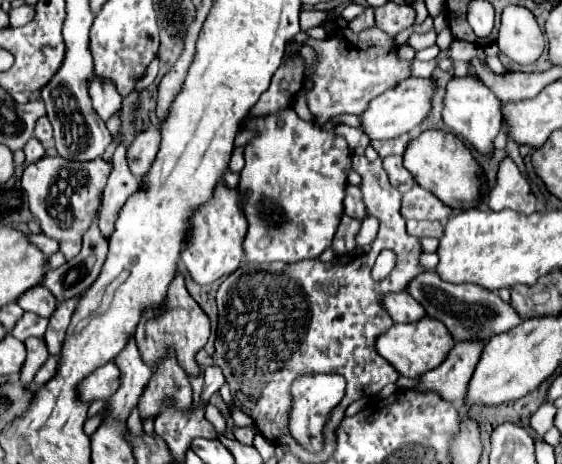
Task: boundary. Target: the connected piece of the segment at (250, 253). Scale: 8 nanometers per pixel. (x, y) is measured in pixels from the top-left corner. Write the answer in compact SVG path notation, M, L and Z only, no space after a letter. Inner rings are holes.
M287 108L287 110L281 110L277 114L271 114L271 116L263 116L263 118L253 118L249 124L247 124L249 130L257 130L257 136L247 144L245 148L245 168L241 172L241 190L251 190L251 196L245 200L243 204L243 210L245 210L245 216L249 220L249 230L247 230L247 236L245 236L245 242L243 242L243 248L245 248L245 254L247 254L247 260L249 262L299 262L299 260L313 260L313 258L319 258L321 252L325 252L331 242L333 242L333 236L337 232L337 224L343 216L343 198L345 198L345 184L347 184L347 174L345 170L351 166L349 160L351 160L351 152L349 152L349 146L345 142L345 138L341 136L335 136L331 130L321 130L317 124L313 122L307 122L307 120L301 120L293 108Z

